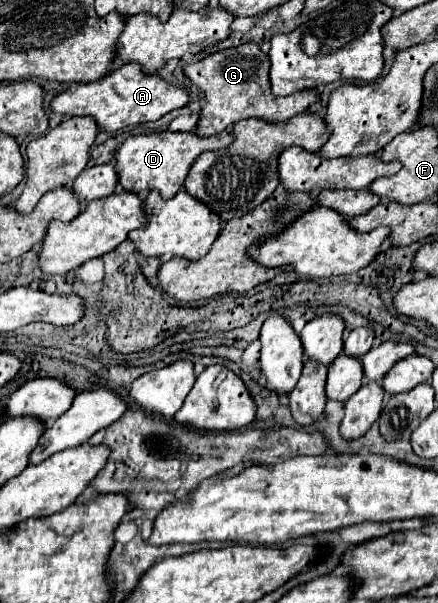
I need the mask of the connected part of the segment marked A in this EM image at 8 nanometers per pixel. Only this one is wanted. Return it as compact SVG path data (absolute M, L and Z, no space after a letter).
M123 64L115 68L111 74L97 82L77 84L51 102L51 110L67 116L93 116L101 130L113 132L119 128L127 128L141 122L155 122L171 110L179 110L189 104L189 94L169 82L165 82L157 74L143 74L139 64Z

